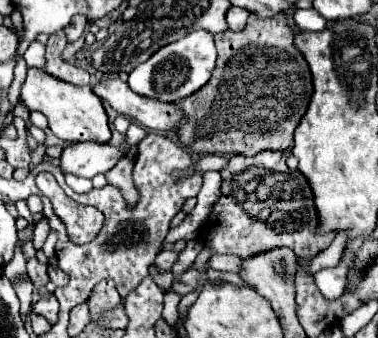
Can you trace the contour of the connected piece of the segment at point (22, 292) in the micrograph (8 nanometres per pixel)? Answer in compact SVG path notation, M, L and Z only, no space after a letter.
M22 283L22 285L18 285L16 287L16 295L18 295L18 299L20 299L20 303L22 303L22 318L23 321L25 322L25 315L30 311L30 307L32 307L32 283Z

